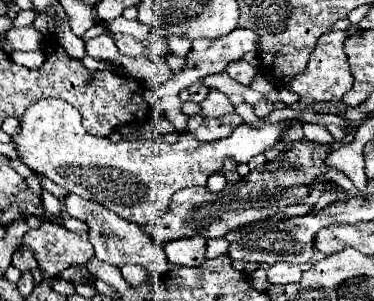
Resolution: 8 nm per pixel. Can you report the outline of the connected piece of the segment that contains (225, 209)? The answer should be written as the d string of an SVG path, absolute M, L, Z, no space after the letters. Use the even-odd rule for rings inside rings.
M306 138L300 142L294 142L292 146L288 146L286 156L274 162L268 162L268 166L262 172L256 172L256 170L250 172L238 184L226 184L226 188L216 194L200 186L198 188L192 186L192 188L184 188L176 192L172 196L172 202L164 218L160 218L156 226L146 224L142 228L158 246L164 246L170 240L178 240L178 238L186 238L194 234L202 234L204 238L220 238L238 226L266 220L272 214L280 212L284 206L290 206L298 198L304 198L308 194L306 186L316 176L328 172L328 168L324 166L328 152L330 152L328 144L308 142ZM292 168L300 168L300 172L292 172Z

